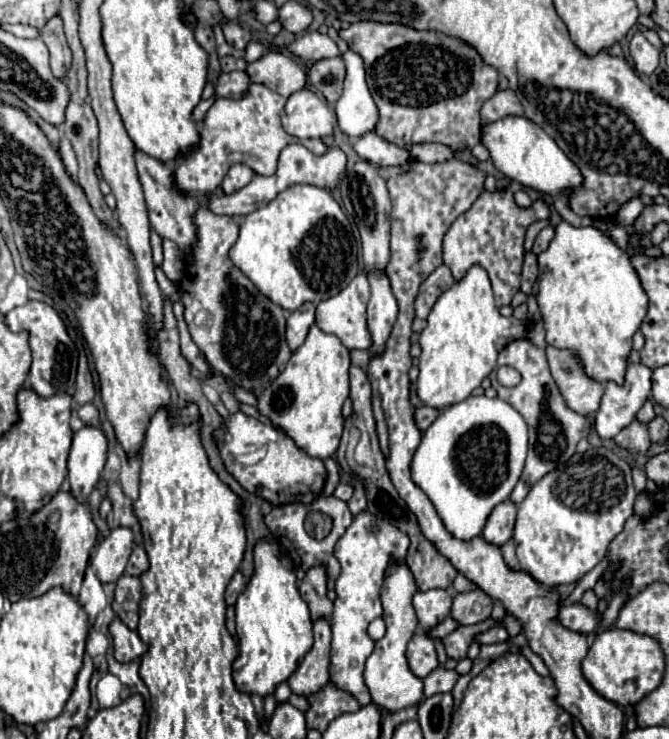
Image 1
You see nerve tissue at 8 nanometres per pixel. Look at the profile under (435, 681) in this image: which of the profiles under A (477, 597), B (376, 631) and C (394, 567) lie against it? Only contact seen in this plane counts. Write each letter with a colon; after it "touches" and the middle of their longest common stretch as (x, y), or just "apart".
A: apart
B: apart
C: touches (423, 689)

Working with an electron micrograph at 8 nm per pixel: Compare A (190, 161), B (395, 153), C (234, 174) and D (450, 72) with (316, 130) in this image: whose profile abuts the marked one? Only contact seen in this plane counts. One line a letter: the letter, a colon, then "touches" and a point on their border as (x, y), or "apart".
A: touches (282, 125)
B: apart
C: apart
D: apart

